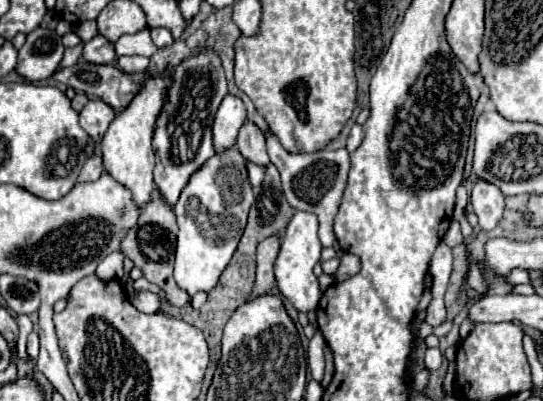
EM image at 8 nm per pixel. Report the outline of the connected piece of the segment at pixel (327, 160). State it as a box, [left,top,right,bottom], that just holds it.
[266,134,350,246]

